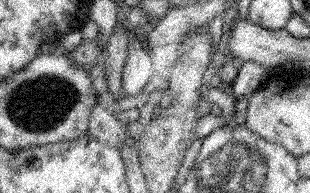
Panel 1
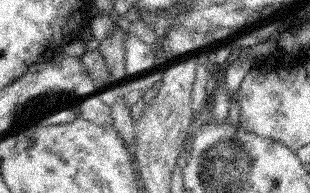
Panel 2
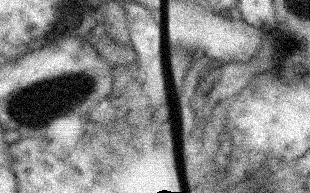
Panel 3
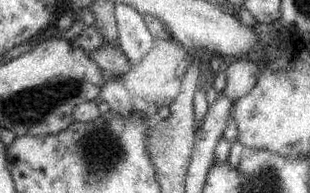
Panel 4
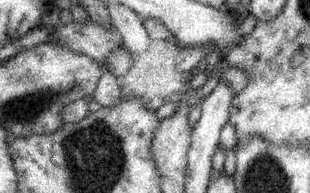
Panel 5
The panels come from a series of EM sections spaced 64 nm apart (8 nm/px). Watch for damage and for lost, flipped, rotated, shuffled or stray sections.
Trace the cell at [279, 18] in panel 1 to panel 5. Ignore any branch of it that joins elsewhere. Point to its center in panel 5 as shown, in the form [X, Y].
[267, 2]

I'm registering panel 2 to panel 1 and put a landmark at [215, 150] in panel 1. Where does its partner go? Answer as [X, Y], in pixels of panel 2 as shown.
[208, 137]

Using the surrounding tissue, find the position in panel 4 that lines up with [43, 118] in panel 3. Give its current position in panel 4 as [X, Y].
[36, 118]

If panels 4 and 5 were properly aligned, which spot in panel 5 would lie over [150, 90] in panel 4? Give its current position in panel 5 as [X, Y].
[146, 89]

